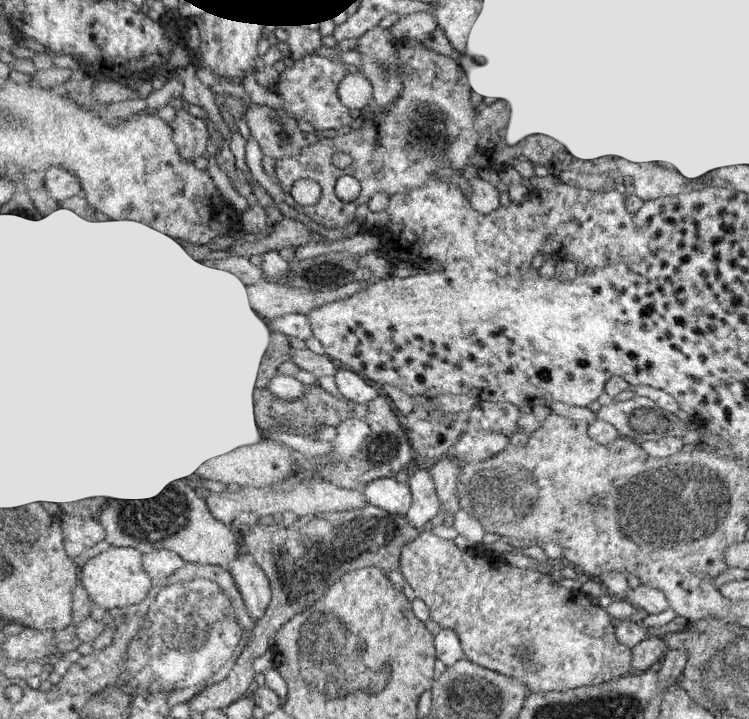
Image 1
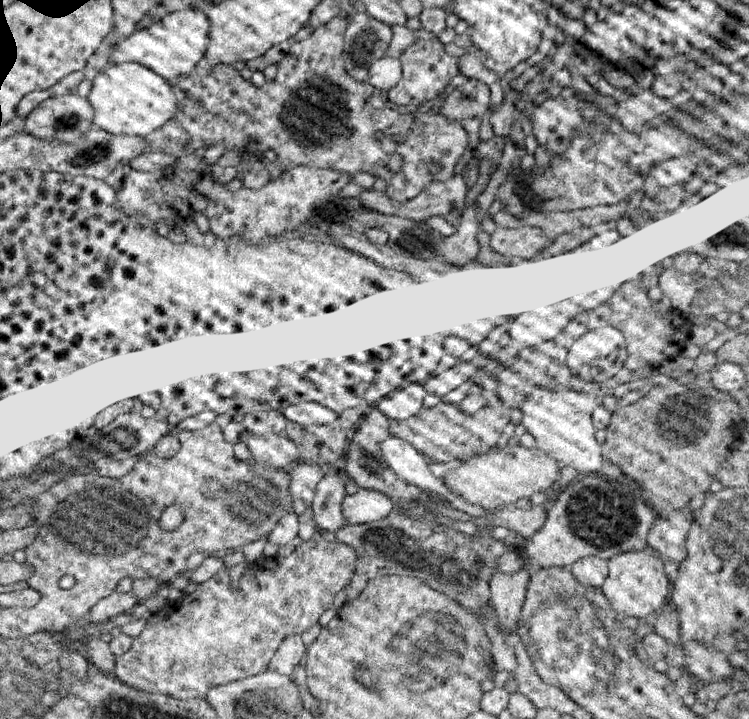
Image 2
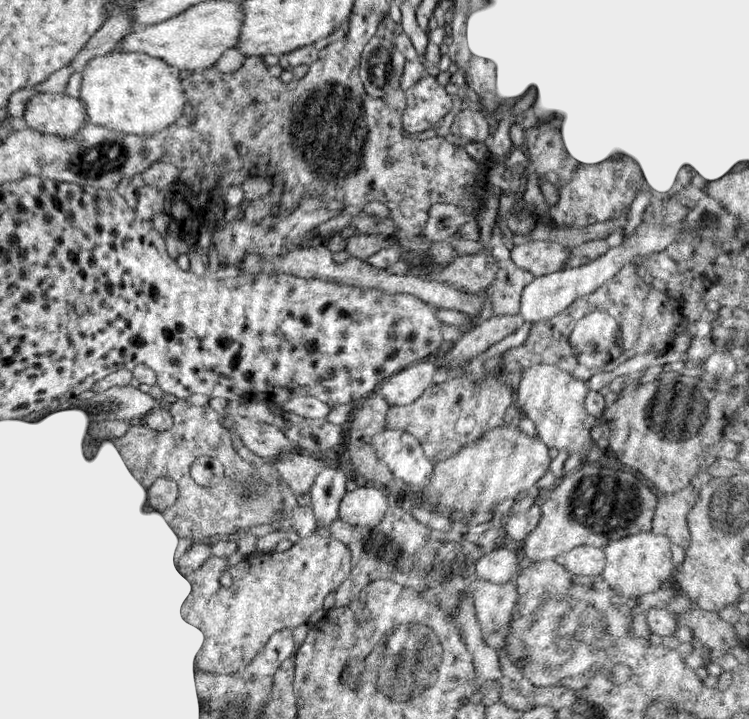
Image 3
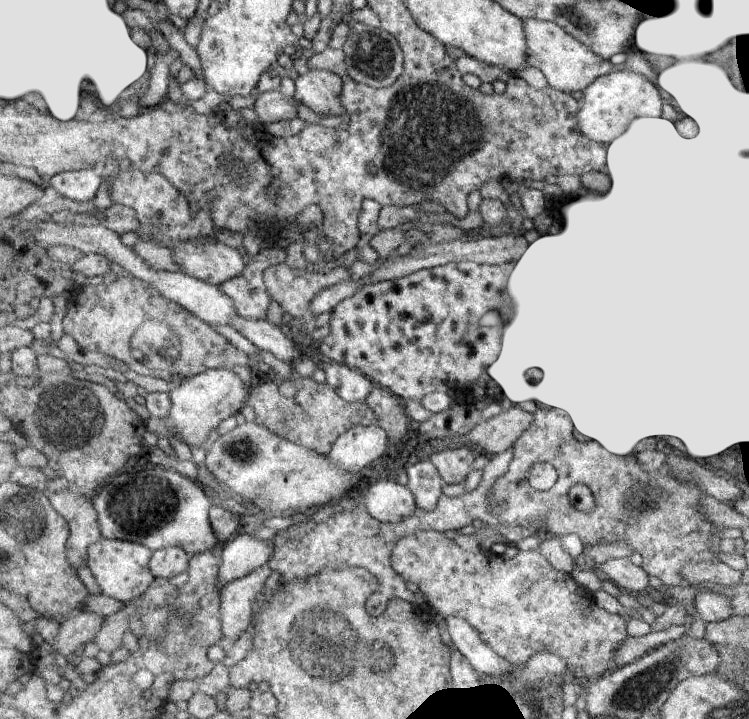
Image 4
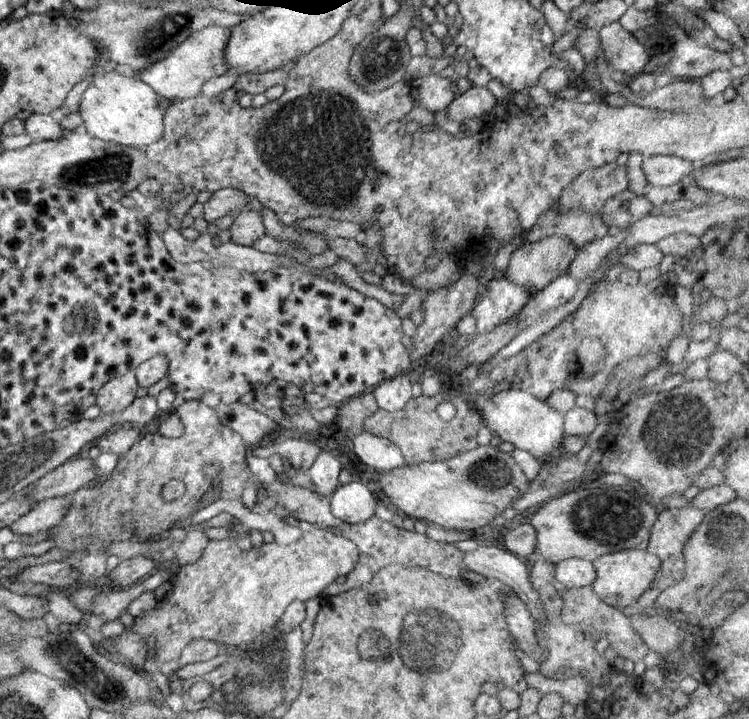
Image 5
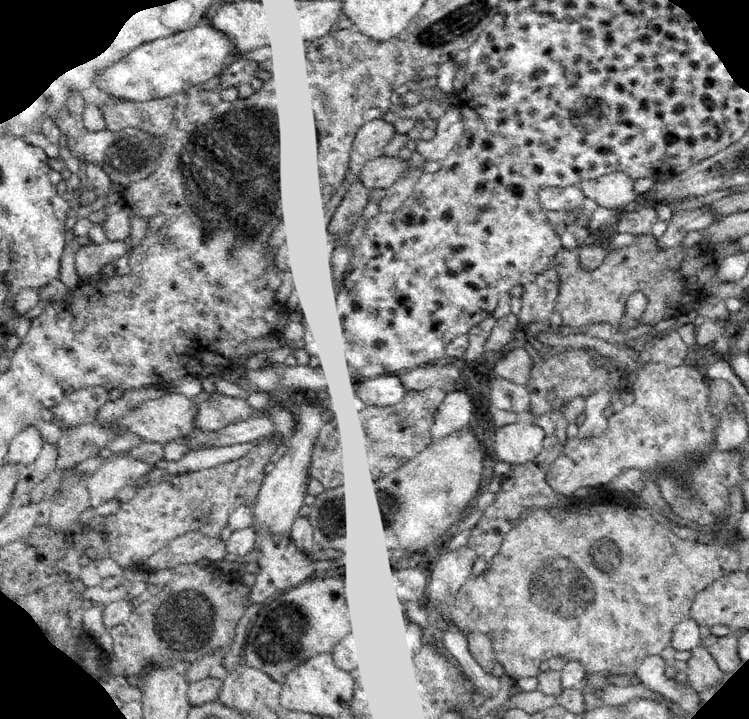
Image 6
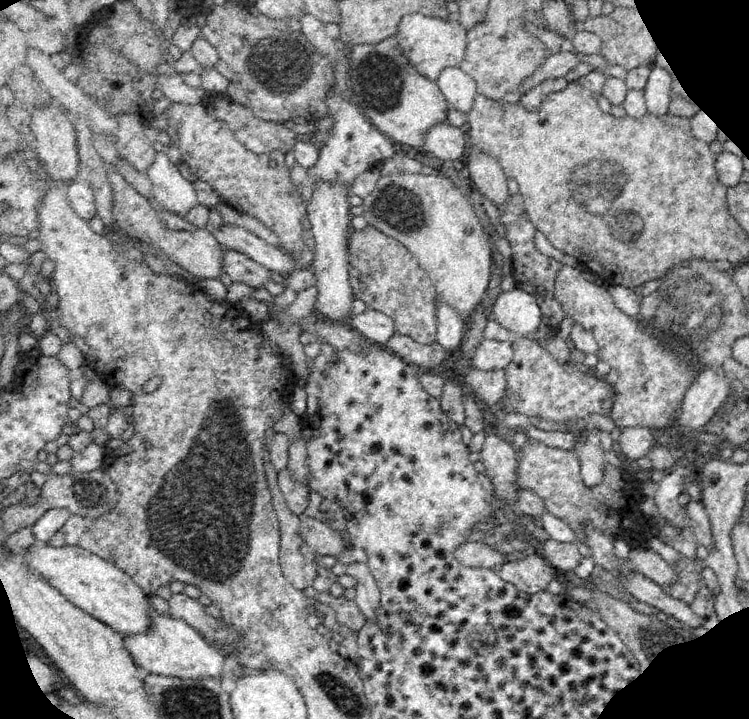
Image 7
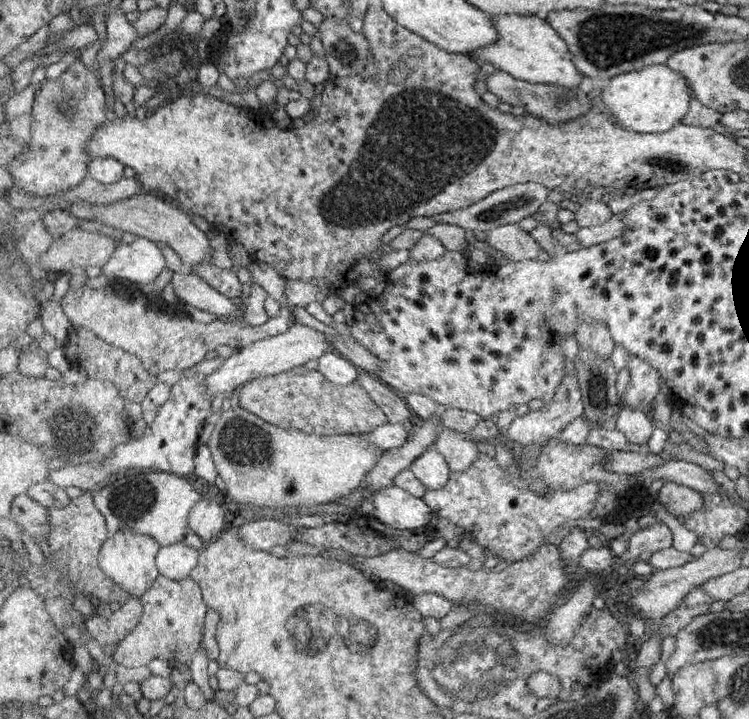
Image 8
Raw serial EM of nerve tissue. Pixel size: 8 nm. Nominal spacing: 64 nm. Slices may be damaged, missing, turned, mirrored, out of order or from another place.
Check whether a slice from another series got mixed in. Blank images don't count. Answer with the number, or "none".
none

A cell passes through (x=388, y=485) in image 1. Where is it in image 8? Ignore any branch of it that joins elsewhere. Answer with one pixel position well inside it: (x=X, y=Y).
(x=396, y=509)

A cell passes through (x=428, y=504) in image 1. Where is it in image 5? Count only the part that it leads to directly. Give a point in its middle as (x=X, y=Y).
(x=323, y=475)

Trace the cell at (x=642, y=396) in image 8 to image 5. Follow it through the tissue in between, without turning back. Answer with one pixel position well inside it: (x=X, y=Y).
(x=113, y=397)

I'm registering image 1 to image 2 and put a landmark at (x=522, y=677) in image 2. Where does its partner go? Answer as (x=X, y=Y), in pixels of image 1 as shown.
(x=242, y=679)

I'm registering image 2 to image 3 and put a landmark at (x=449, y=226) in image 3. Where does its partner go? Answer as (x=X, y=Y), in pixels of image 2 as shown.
(x=435, y=205)

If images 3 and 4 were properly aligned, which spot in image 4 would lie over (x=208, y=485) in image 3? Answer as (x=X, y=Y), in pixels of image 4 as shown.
(x=539, y=488)

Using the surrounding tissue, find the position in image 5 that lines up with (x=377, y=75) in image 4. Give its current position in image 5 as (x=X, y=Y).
(x=372, y=82)

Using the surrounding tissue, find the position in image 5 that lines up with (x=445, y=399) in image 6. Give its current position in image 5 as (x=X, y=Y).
(x=363, y=433)

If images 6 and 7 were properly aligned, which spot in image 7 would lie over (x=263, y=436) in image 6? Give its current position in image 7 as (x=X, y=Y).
(x=292, y=259)

